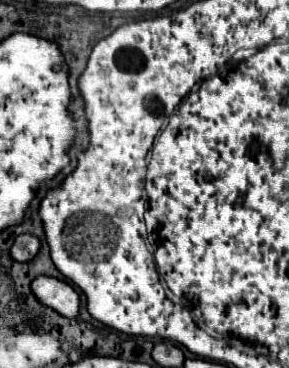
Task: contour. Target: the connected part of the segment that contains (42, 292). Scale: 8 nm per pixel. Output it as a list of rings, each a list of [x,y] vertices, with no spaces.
[[[39,275],[31,283],[33,295],[37,295],[37,301],[45,307],[51,307],[63,317],[77,317],[79,315],[79,295],[75,289],[55,277]]]

